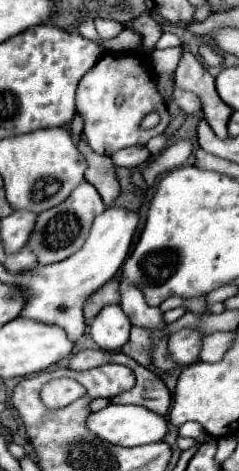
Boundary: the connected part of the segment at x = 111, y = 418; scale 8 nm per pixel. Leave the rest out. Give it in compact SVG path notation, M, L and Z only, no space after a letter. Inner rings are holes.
M109 404L87 416L89 430L101 440L117 446L143 446L161 442L167 432L167 420L143 406Z

